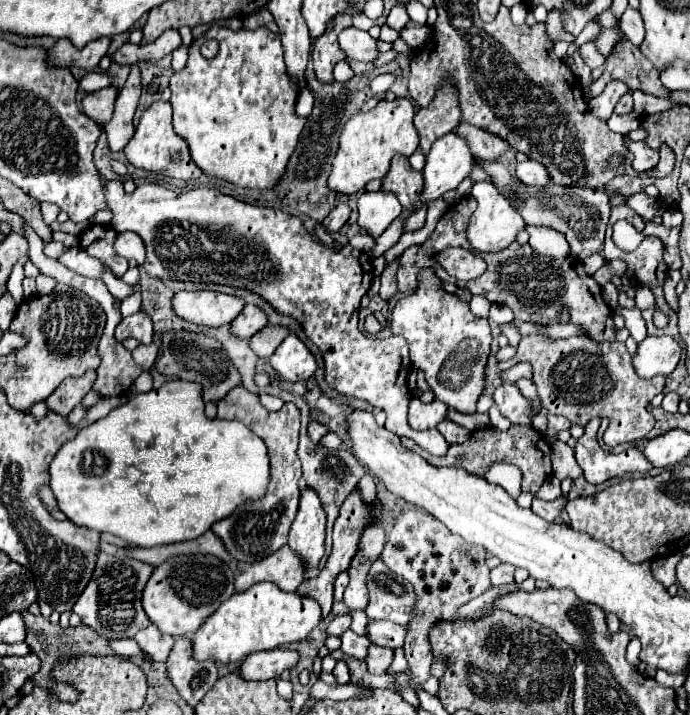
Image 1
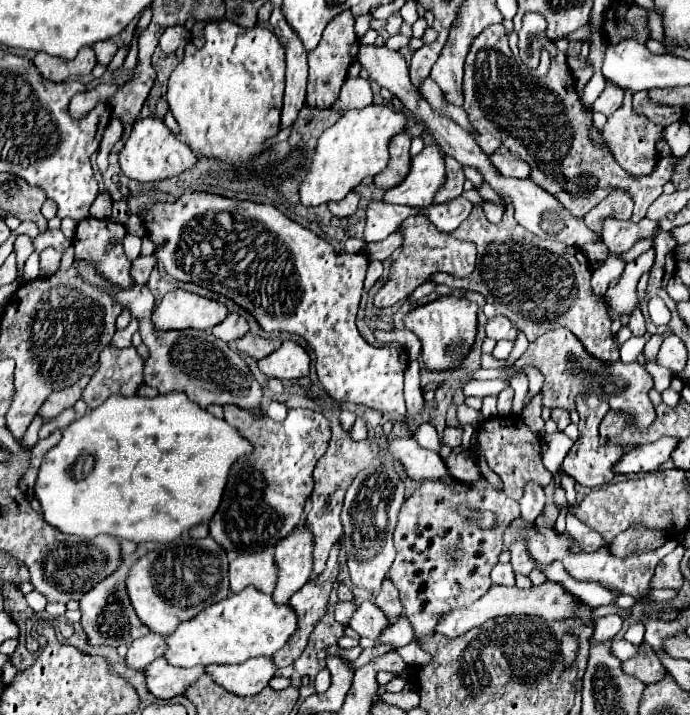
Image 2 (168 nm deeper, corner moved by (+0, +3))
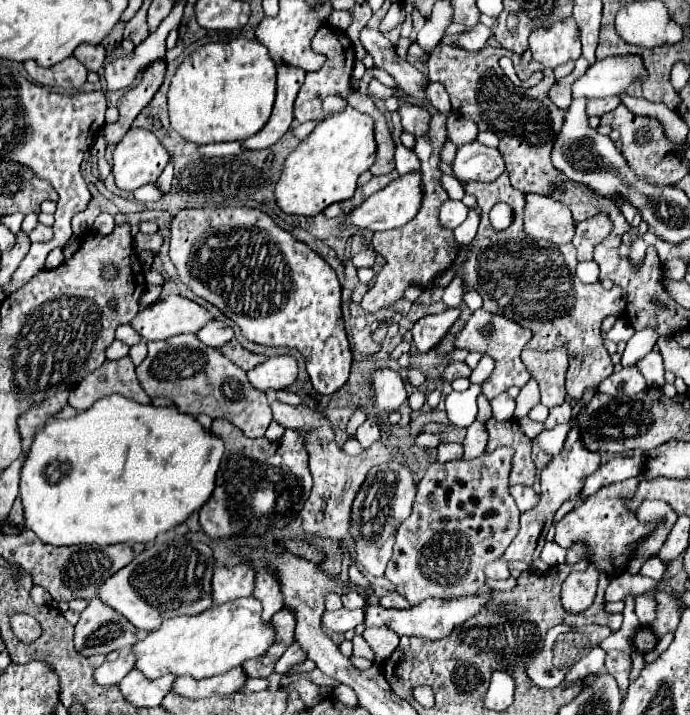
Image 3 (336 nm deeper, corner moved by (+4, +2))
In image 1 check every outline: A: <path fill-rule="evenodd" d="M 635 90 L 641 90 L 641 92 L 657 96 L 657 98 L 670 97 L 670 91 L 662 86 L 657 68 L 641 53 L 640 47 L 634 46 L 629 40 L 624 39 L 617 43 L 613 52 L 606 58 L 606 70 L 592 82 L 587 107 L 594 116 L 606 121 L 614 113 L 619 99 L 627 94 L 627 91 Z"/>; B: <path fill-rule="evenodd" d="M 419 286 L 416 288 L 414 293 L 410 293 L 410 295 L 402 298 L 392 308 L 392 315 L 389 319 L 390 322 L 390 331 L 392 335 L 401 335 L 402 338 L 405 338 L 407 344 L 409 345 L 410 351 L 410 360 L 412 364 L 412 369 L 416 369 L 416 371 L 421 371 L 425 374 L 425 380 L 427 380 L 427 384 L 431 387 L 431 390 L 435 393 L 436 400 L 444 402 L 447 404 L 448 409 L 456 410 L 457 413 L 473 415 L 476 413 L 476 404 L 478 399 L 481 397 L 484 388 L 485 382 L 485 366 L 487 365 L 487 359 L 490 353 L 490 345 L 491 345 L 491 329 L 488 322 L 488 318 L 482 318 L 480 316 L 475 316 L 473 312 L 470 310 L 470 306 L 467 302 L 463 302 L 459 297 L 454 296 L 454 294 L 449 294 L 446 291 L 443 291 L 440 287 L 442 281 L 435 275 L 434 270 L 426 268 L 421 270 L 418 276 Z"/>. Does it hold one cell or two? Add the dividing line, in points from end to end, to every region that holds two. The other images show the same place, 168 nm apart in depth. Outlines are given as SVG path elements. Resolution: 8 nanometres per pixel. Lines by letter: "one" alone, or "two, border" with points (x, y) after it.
A: two, border (629, 90), (621, 81), (612, 80), (597, 95), (589, 98)
B: one

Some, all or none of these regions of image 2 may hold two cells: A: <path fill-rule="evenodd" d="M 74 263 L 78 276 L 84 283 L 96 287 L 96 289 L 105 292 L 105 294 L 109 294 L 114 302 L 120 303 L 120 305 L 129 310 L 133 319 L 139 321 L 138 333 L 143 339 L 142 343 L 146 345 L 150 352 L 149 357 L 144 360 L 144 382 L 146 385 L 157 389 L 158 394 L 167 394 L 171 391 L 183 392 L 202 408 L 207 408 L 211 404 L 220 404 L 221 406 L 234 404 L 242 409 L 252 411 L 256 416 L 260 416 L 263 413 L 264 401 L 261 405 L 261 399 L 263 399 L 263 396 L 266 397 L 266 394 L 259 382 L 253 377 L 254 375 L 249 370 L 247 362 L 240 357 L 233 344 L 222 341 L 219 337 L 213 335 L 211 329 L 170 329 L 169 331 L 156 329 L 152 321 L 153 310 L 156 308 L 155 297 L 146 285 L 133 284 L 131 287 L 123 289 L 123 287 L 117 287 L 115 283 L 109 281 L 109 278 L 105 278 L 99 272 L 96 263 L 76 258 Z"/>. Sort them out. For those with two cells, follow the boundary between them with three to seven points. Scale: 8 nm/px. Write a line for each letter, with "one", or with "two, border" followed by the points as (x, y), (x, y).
A: one

